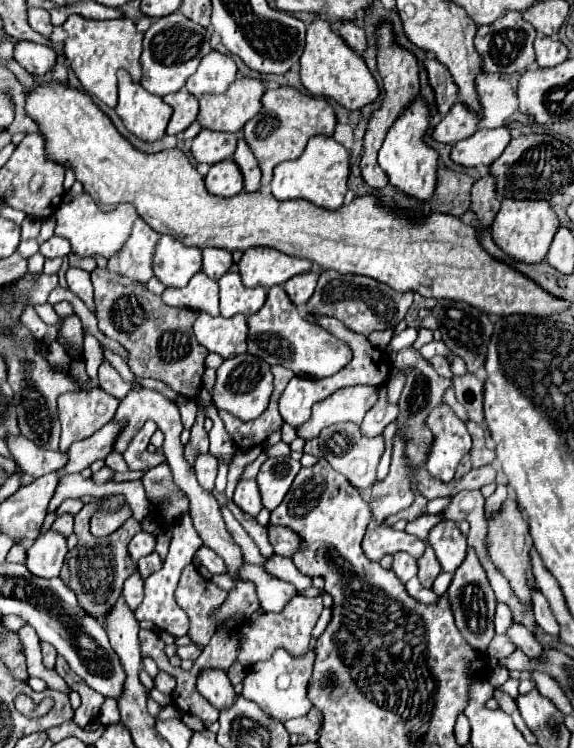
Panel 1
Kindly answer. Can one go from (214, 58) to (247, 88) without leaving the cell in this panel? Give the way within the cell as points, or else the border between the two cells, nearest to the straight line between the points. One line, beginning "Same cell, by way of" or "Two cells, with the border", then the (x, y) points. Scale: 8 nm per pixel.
Two cells, with the border (198, 98), (206, 94), (225, 93), (233, 84), (233, 81), (235, 81), (236, 76), (239, 75)

